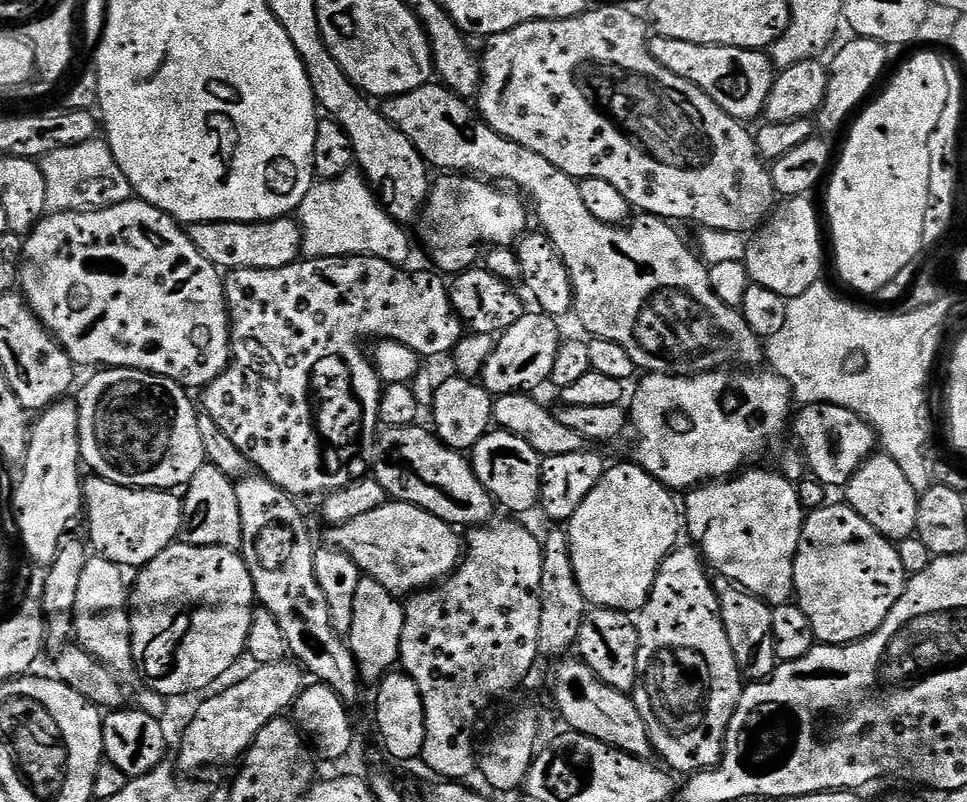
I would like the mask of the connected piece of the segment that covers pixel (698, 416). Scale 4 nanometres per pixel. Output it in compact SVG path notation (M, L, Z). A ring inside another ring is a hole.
M717 370L698 376L667 376L657 372L645 375L630 407L630 424L633 429L636 427L634 463L645 468L669 490L691 490L737 475L748 466L743 464L758 459L771 446L772 440L790 428L794 405L792 388L775 372L763 371L757 376L752 370Z

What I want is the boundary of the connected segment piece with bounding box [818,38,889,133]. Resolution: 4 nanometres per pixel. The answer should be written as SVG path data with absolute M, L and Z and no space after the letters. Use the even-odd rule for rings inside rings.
M851 39L846 41L840 49L837 47L836 57L830 60L826 98L818 113L818 128L821 133L836 132L849 123L853 113L873 95L872 87L879 82L880 75L883 74L884 67L888 64L889 49L885 45L879 44L876 40ZM848 115L850 115L849 120Z

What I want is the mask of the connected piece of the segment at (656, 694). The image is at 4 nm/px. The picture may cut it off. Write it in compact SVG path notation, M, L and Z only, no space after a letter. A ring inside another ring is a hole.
M677 547L662 561L652 592L635 617L635 622L640 639L638 662L642 692L644 688L648 695L651 719L656 719L664 727L651 729L655 755L660 755L673 773L695 774L706 768L715 768L720 763L728 727L746 684L720 617L720 599L716 597L713 577L708 577L709 569L703 555L695 547L687 547Z

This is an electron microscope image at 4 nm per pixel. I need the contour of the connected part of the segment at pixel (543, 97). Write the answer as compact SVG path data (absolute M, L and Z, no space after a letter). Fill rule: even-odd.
M600 8L597 12L586 10L580 16L575 16L569 20L531 20L525 24L514 26L502 34L491 37L491 39L487 41L488 49L482 52L482 75L480 77L480 91L478 93L478 101L480 100L480 104L478 103L478 115L480 119L485 120L485 122L498 134L502 134L506 138L510 138L514 142L526 146L526 150L534 150L534 154L542 154L542 158L546 158L546 162L558 166L558 170L562 170L577 182L589 180L590 178L602 178L602 182L610 182L610 186L617 188L621 192L622 198L626 198L626 202L632 205L637 213L658 216L661 220L669 222L677 222L676 220L693 220L694 223L700 224L699 227L701 229L713 228L719 232L739 232L741 234L755 233L756 230L764 224L765 220L772 215L773 209L776 208L778 204L778 193L772 181L772 170L765 161L760 159L760 152L756 149L755 135L753 135L751 131L748 133L747 130L744 129L747 127L745 127L741 121L736 120L732 116L728 116L726 110L722 110L722 106L718 106L718 102L714 102L714 98L710 98L706 95L698 85L686 82L686 78L682 78L678 74L666 70L666 66L662 66L658 62L658 58L654 58L654 54L651 53L649 48L650 28L645 21L644 24L628 8Z

